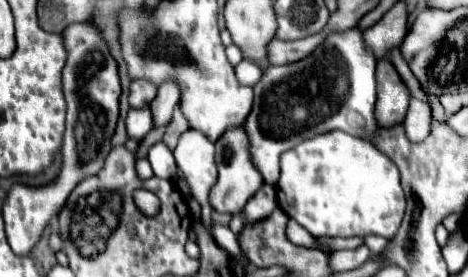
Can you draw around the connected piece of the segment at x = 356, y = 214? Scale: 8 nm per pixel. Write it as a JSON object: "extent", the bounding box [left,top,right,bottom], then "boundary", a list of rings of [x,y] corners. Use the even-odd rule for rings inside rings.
{"extent":[276,131,406,239],"boundary":[[[342,131],[318,135],[286,151],[280,159],[280,179],[276,183],[276,195],[280,209],[286,211],[286,215],[302,225],[312,237],[380,235],[386,239],[394,239],[406,211],[406,197],[394,161],[378,151],[372,143],[358,137],[354,139],[352,135]]]}

